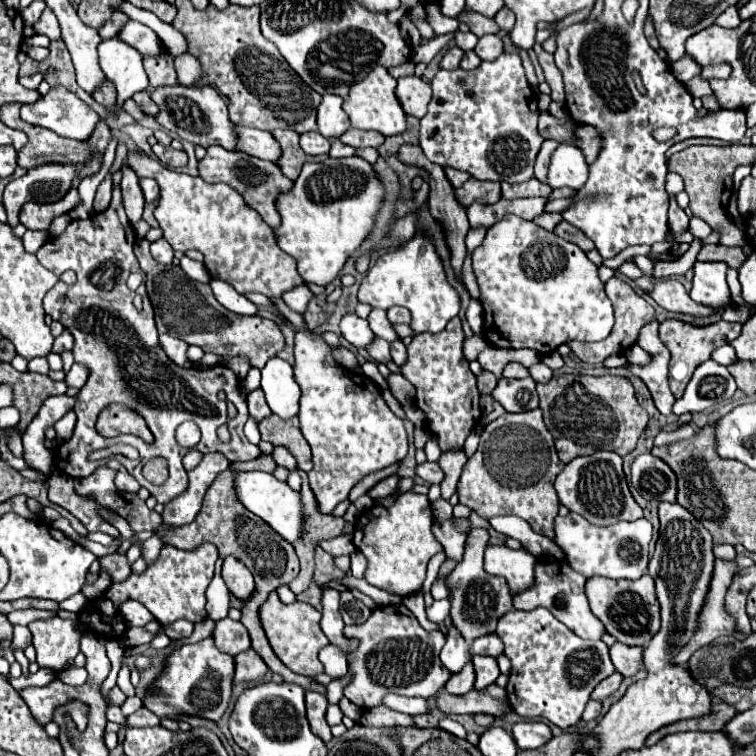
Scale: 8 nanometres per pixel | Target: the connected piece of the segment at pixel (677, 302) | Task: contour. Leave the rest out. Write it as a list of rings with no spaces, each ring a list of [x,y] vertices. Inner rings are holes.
[[[676,279],[658,281],[654,285],[654,289],[650,291],[650,295],[660,307],[674,311],[674,313],[684,313],[684,315],[692,315],[692,317],[710,317],[710,315],[718,313],[718,309],[714,309],[714,307],[692,301],[688,291],[684,289],[684,285]]]

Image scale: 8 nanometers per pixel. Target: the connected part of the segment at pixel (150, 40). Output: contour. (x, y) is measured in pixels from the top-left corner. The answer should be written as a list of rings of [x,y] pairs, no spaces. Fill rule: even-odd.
[[[128,21],[120,29],[118,39],[128,43],[142,55],[160,55],[160,51],[162,51],[162,41],[158,39],[158,35],[150,27],[142,25],[138,21]]]

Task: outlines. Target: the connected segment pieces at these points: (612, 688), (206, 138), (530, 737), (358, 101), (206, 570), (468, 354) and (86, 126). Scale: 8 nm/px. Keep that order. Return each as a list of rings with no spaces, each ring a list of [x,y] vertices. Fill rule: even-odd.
[[[612,673],[612,675],[610,675],[610,677],[606,677],[604,681],[600,681],[600,685],[596,685],[596,689],[592,691],[590,699],[604,701],[606,697],[610,697],[612,693],[616,693],[616,691],[618,691],[620,681],[622,681],[622,675],[620,675],[620,673]]]
[[[164,85],[164,87],[156,87],[154,91],[150,89],[150,97],[152,101],[158,105],[158,115],[156,121],[168,129],[178,133],[184,141],[190,141],[194,145],[202,145],[202,147],[210,147],[210,145],[222,145],[224,149],[234,149],[234,123],[228,121],[228,109],[226,103],[222,101],[220,93],[210,87],[210,85],[202,85],[202,87],[184,87],[184,85]]]
[[[520,721],[512,725],[512,737],[518,749],[538,749],[550,741],[552,731],[540,721]]]
[[[378,65],[370,75],[366,75],[366,79],[352,85],[350,95],[344,99],[344,111],[348,113],[352,127],[366,129],[366,131],[378,131],[382,135],[402,133],[406,129],[406,113],[400,107],[394,95],[394,89],[396,89],[396,79],[382,65]]]
[[[204,543],[192,551],[180,551],[170,545],[164,545],[160,557],[144,573],[140,575],[132,573],[126,581],[112,583],[104,591],[104,599],[110,599],[114,603],[116,613],[120,611],[120,601],[128,601],[128,599],[140,601],[162,625],[174,623],[176,619],[188,619],[192,623],[200,623],[206,619],[204,591],[214,577],[216,559],[218,559],[218,549],[212,543]]]
[[[472,335],[472,337],[468,337],[468,339],[464,341],[464,347],[462,347],[462,349],[464,349],[464,357],[466,357],[468,361],[474,361],[484,347],[486,347],[484,337],[482,337],[482,335]]]
[[[58,85],[58,87],[50,87],[50,91],[46,95],[42,95],[36,103],[30,105],[22,105],[20,109],[20,117],[26,123],[38,125],[38,127],[46,127],[54,133],[58,133],[61,137],[68,139],[76,139],[76,141],[86,141],[90,139],[90,133],[94,131],[96,123],[100,121],[98,113],[88,107],[82,99],[78,99],[74,93],[70,93],[66,87]]]

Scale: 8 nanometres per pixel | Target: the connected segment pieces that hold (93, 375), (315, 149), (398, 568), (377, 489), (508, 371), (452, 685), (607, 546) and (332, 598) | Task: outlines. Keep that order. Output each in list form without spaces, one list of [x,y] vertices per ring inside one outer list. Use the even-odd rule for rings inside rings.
[[[120,187],[112,193],[112,203],[106,211],[94,213],[94,219],[86,221],[72,221],[66,231],[58,237],[48,237],[48,241],[38,249],[36,257],[38,261],[62,275],[64,271],[72,269],[76,273],[76,283],[66,285],[64,281],[58,281],[44,297],[44,311],[52,317],[52,321],[60,321],[72,335],[74,335],[74,347],[72,353],[76,355],[78,363],[84,363],[90,369],[90,379],[78,393],[78,405],[74,407],[74,413],[78,415],[76,429],[72,437],[62,443],[56,449],[56,457],[60,463],[54,465],[60,473],[82,479],[94,473],[96,467],[104,465],[106,461],[86,461],[88,453],[116,445],[116,443],[128,443],[140,451],[140,457],[136,461],[126,459],[122,455],[116,455],[128,473],[150,491],[152,497],[158,499],[158,503],[172,501],[186,489],[188,475],[182,465],[184,455],[188,449],[180,447],[174,433],[176,427],[184,421],[194,421],[202,431],[202,441],[194,447],[200,453],[222,453],[230,463],[236,461],[252,461],[260,457],[260,449],[252,445],[244,435],[244,423],[248,421],[248,407],[246,399],[240,395],[240,381],[224,365],[216,365],[214,369],[182,369],[168,361],[168,357],[158,349],[158,331],[154,325],[154,309],[150,305],[148,295],[144,293],[144,285],[138,291],[130,291],[126,285],[126,279],[130,273],[140,271],[140,265],[134,257],[134,243],[136,233],[122,209],[122,197]],[[142,295],[144,309],[138,311],[134,307],[134,297]],[[224,391],[226,399],[218,399],[218,393]],[[110,403],[126,403],[132,409],[136,409],[148,423],[148,429],[154,435],[152,443],[144,441],[130,441],[132,437],[122,439],[106,439],[100,437],[96,431],[96,419],[98,413],[108,407]],[[232,403],[238,409],[236,417],[228,417],[226,405]],[[226,425],[230,431],[230,441],[222,443],[216,435],[218,427]],[[152,457],[164,457],[168,461],[170,477],[162,485],[152,485],[142,477],[142,467]]]
[[[318,131],[300,135],[300,145],[308,155],[322,155],[322,153],[330,151],[330,141],[324,135],[320,135]]]
[[[404,493],[394,505],[376,505],[364,511],[356,521],[354,545],[364,553],[368,567],[364,579],[384,591],[398,593],[402,597],[418,591],[426,577],[426,565],[432,555],[442,551],[442,545],[432,535],[434,515],[430,511],[430,501],[420,493]]]
[[[390,475],[390,477],[382,479],[382,481],[376,483],[366,495],[368,495],[370,499],[374,499],[374,501],[380,501],[380,499],[388,497],[390,493],[394,493],[394,485],[398,485],[398,475]]]
[[[508,363],[506,367],[504,367],[504,373],[502,373],[506,379],[524,379],[524,377],[528,377],[530,373],[528,373],[528,369],[526,367],[522,367],[520,363]]]
[[[468,663],[468,665],[462,669],[462,673],[450,677],[444,689],[446,689],[448,693],[452,693],[452,695],[464,695],[464,693],[472,691],[472,689],[474,689],[474,667],[472,667],[472,663]]]
[[[578,513],[556,517],[556,543],[564,549],[572,569],[584,577],[610,577],[610,579],[640,579],[648,569],[648,543],[652,539],[652,525],[648,519],[622,521],[610,527],[596,527]]]
[[[324,589],[322,591],[322,621],[320,621],[320,629],[330,639],[330,643],[338,645],[342,651],[350,651],[350,649],[354,649],[354,645],[358,645],[358,641],[350,641],[346,637],[342,637],[344,621],[340,617],[338,603],[340,603],[340,593],[338,591],[334,591],[334,589]]]

